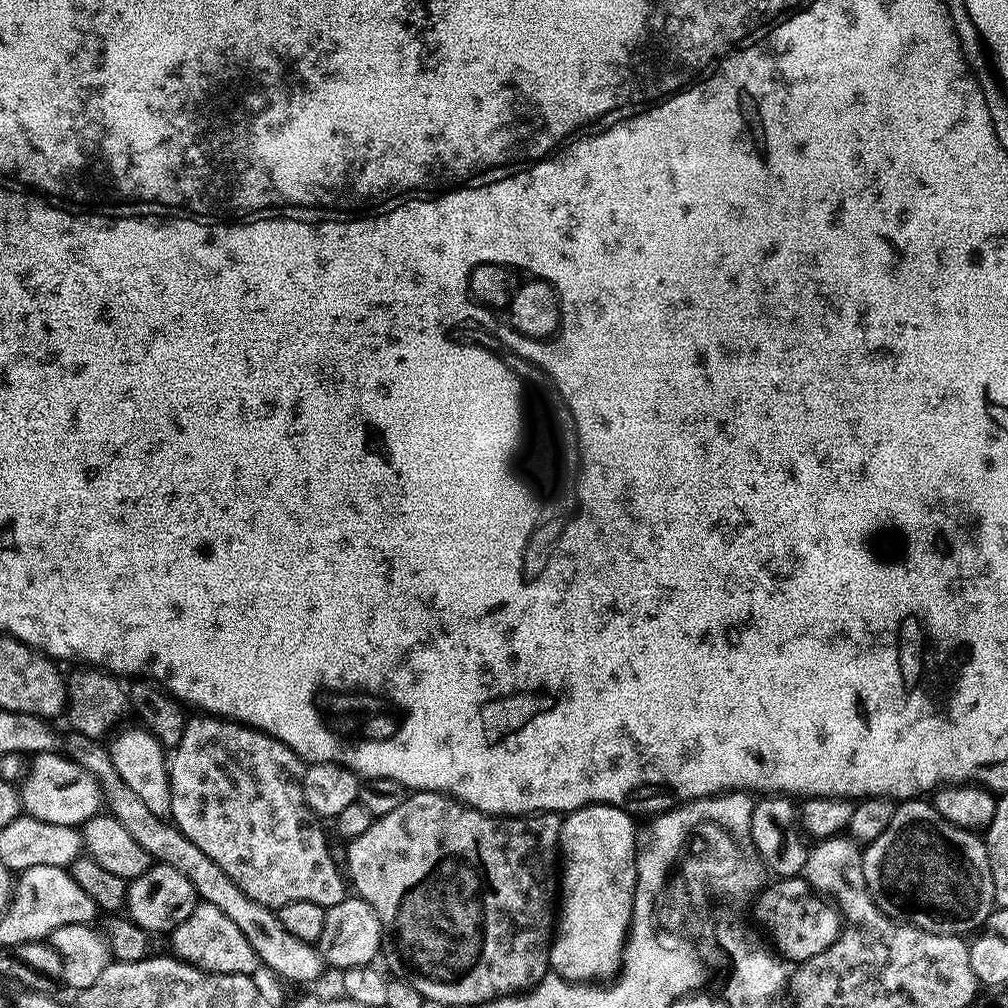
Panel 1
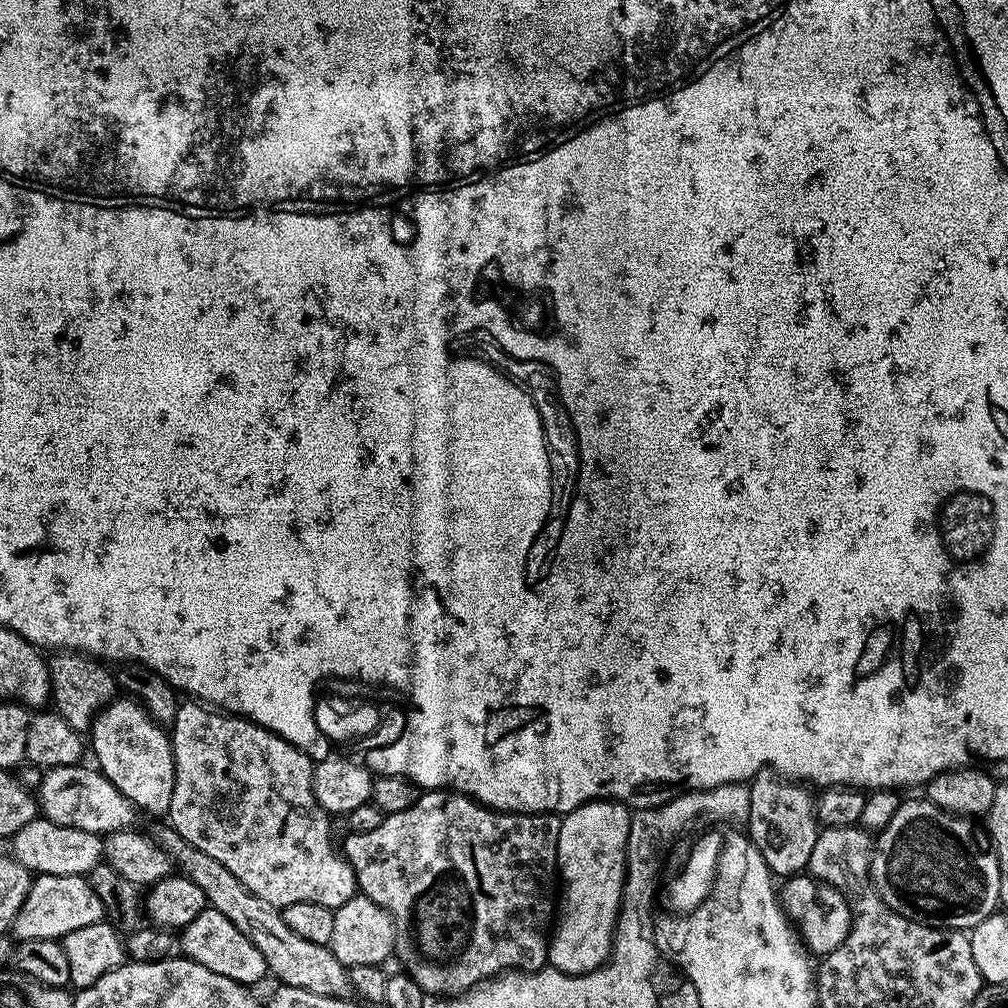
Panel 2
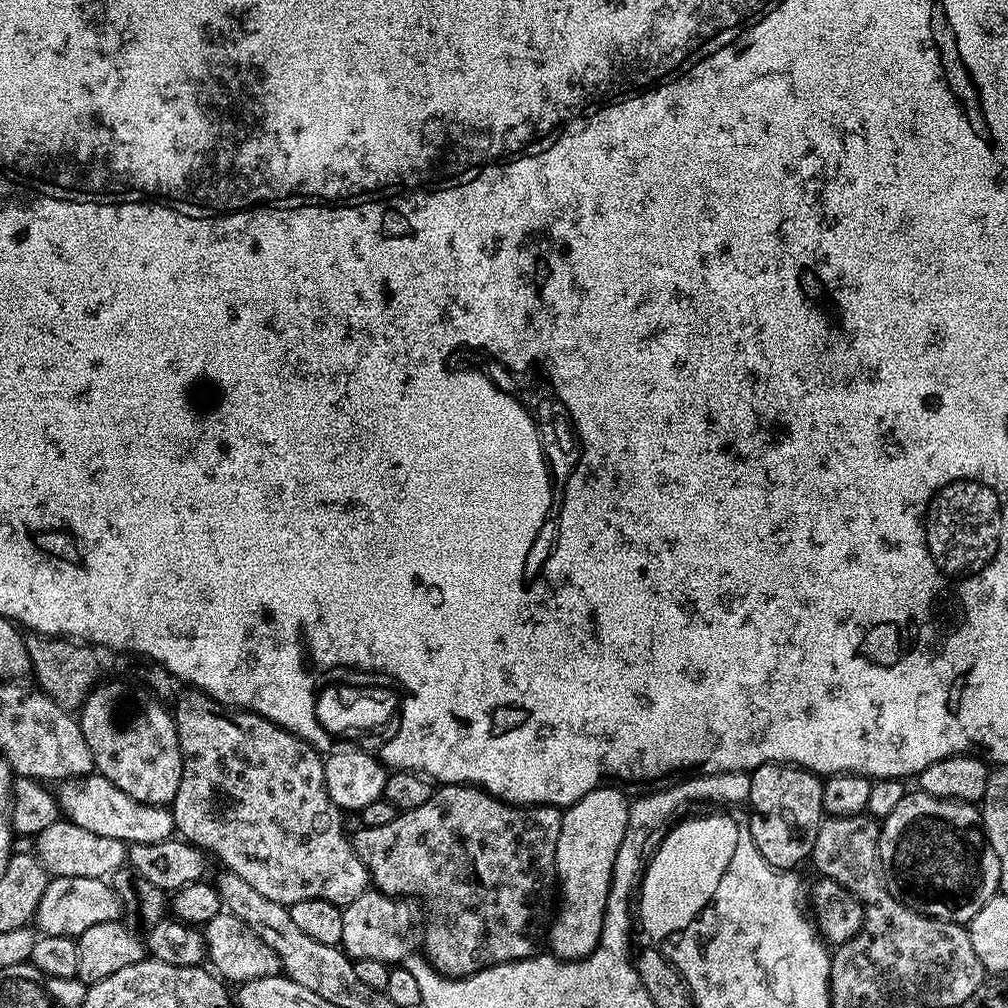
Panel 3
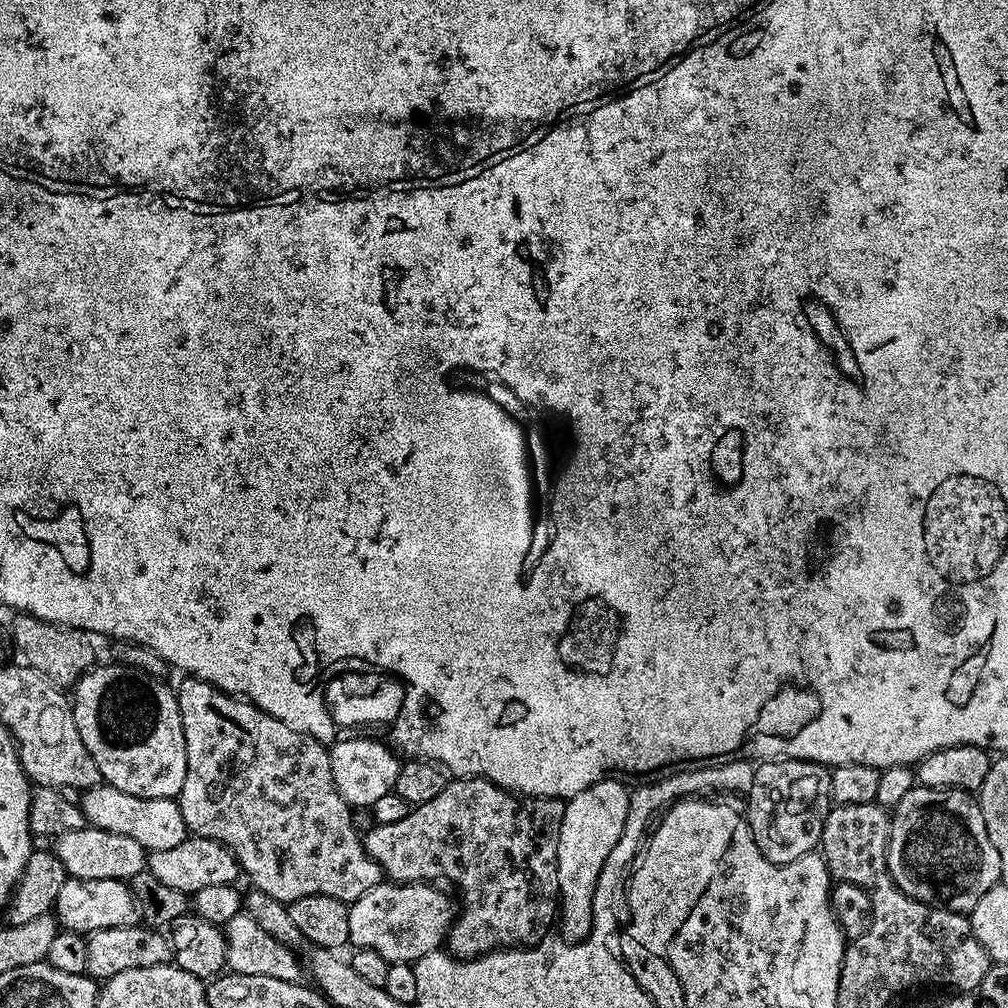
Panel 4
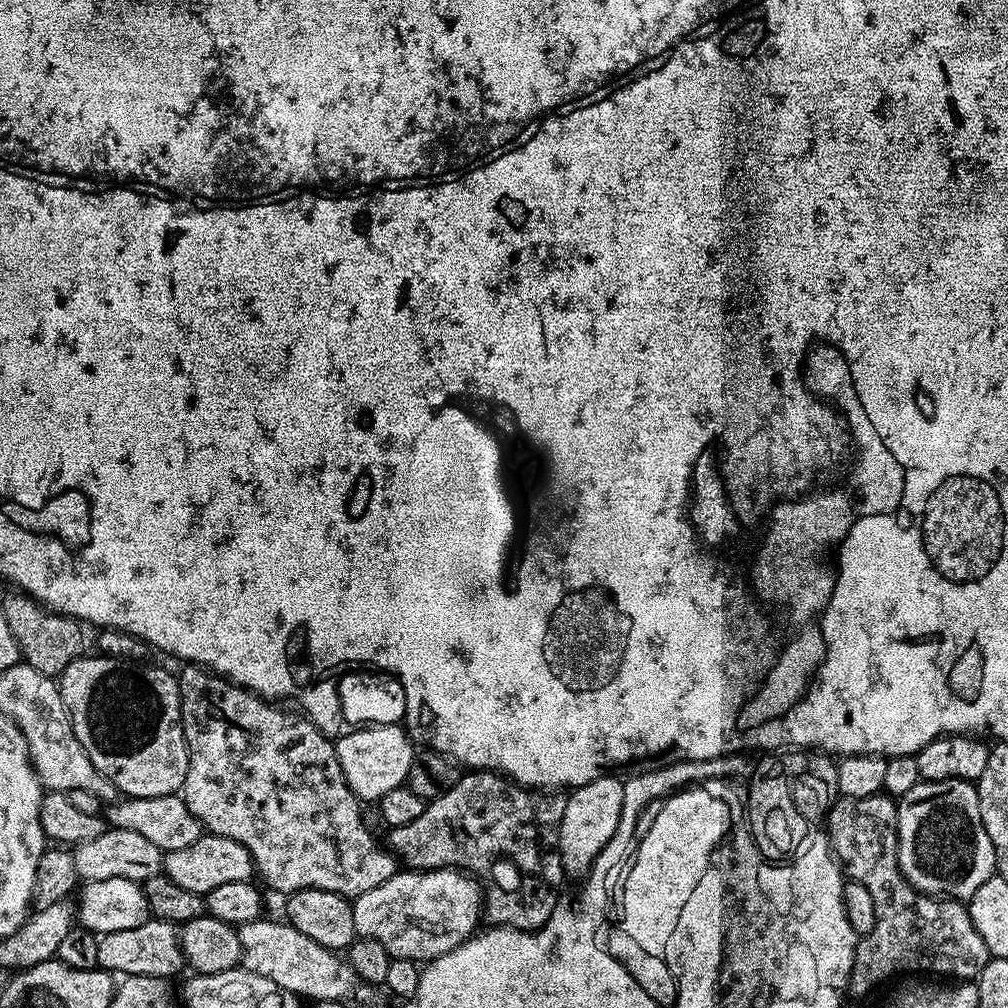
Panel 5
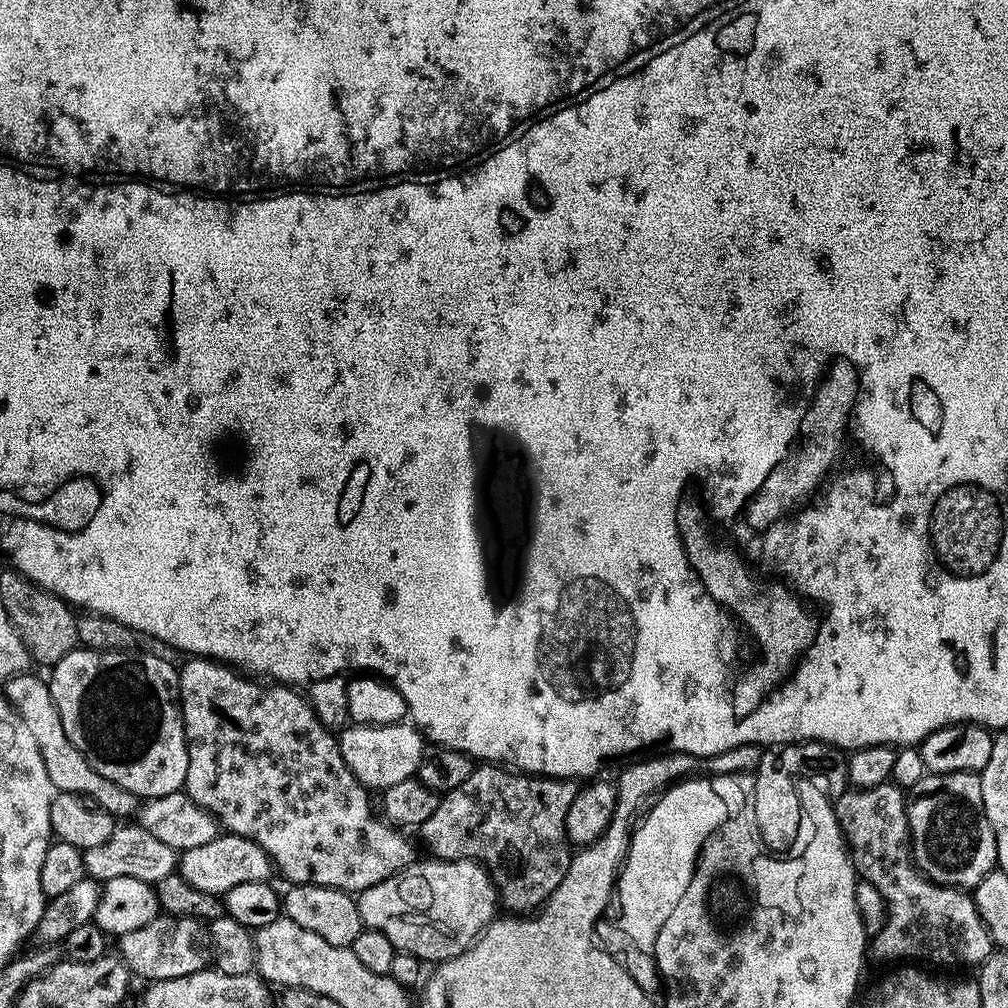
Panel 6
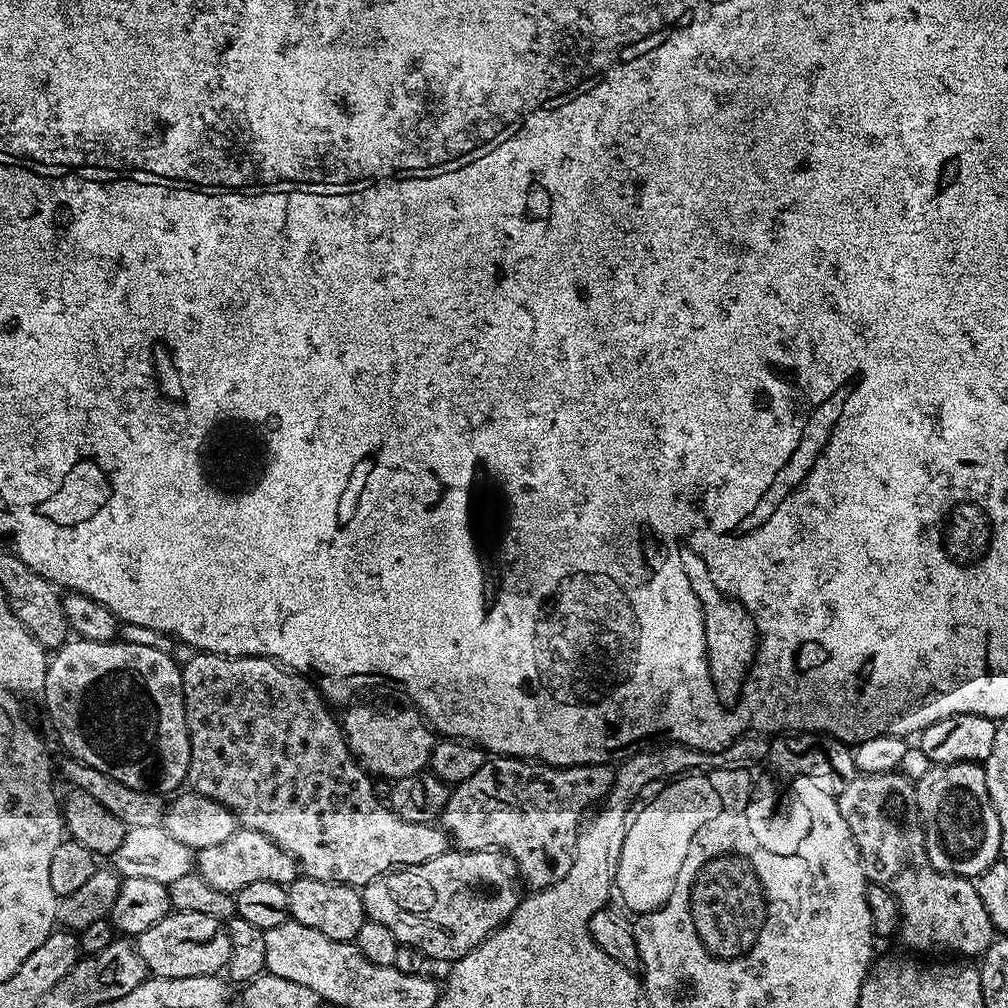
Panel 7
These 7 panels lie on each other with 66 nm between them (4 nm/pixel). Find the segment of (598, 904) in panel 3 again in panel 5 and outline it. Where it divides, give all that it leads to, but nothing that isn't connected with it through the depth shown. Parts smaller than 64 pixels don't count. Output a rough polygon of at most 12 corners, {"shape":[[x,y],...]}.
{"shape":[[609,774],[565,799],[560,861],[587,876],[622,818],[624,780]]}

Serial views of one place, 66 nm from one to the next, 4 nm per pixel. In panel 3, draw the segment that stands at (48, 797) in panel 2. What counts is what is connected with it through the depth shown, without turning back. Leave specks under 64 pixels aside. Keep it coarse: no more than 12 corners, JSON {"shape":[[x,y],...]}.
{"shape":[[102,775],[63,781],[63,819],[129,846],[173,839],[165,805]]}

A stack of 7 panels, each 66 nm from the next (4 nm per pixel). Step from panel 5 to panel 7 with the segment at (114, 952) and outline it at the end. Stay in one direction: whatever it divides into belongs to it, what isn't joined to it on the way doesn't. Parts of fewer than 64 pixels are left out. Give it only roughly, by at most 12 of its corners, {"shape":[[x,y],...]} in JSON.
{"shape":[[169,911],[135,937],[152,976],[223,973],[228,929]]}

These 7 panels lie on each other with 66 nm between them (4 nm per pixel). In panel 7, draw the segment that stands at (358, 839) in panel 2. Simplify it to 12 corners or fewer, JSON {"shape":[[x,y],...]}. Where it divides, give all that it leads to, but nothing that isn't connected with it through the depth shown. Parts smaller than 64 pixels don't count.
{"shape":[[492,756],[449,791],[459,851],[499,850],[529,889],[574,866],[611,764]]}

